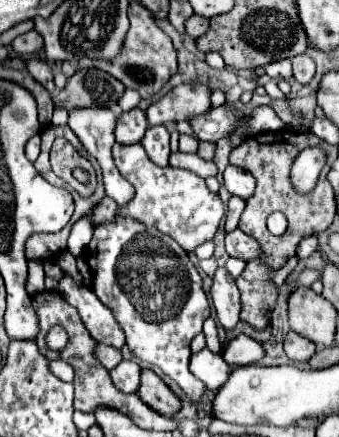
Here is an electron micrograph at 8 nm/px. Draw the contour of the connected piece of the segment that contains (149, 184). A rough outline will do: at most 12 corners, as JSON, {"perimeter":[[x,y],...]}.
{"perimeter":[[113,145],[135,197],[121,213],[187,253],[215,237],[223,201],[193,171]]}

